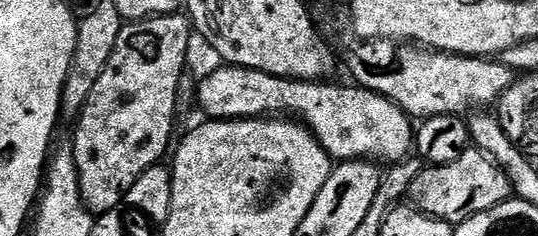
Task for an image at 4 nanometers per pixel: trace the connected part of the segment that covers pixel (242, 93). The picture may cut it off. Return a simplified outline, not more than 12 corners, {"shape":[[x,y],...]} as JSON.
{"shape":[[228,64],[197,86],[209,120],[300,120],[338,163],[404,162],[415,126],[360,84]]}

